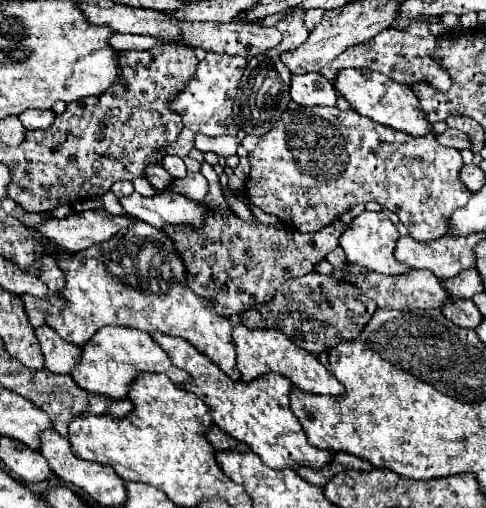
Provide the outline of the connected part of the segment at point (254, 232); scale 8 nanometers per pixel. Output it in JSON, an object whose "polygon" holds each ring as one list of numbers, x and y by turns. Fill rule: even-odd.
{"polygon":[[208,210,208,218,202,228,194,230,194,228,182,228,182,226,166,226,164,232,174,240,180,256,184,258,184,264,188,270,188,286,198,296,210,300,218,314,236,316,242,310,248,310,262,302,268,302,276,294,278,286,284,284,286,280,312,272,312,268,320,260,324,260,328,252,332,252,338,246,338,240,344,230,346,230,346,224,336,220,334,224,330,224,318,232,302,234,302,232,286,230,286,226,280,226,280,222,272,224,272,226,264,226,260,222,246,224,244,220,240,220,234,214,226,216,226,214,218,214,214,210]]}

